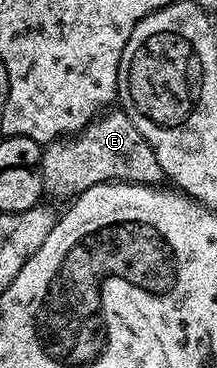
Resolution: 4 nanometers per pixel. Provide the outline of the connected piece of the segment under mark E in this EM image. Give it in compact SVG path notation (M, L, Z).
M111 109L100 114L78 135L55 139L43 147L41 161L43 174L43 194L49 200L70 201L85 189L102 183L150 183L159 185L165 176L157 153L137 133L137 125L121 109Z

